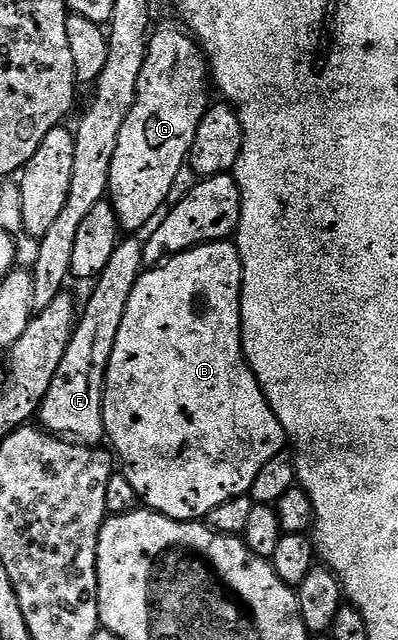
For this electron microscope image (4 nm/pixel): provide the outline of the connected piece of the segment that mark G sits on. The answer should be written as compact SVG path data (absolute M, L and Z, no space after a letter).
M164 23L155 28L138 77L136 100L110 161L107 198L125 232L140 233L136 231L147 228L161 214L160 206L169 202L168 194L188 162L194 133L209 109L208 87L210 91L208 61L195 38L180 25Z

